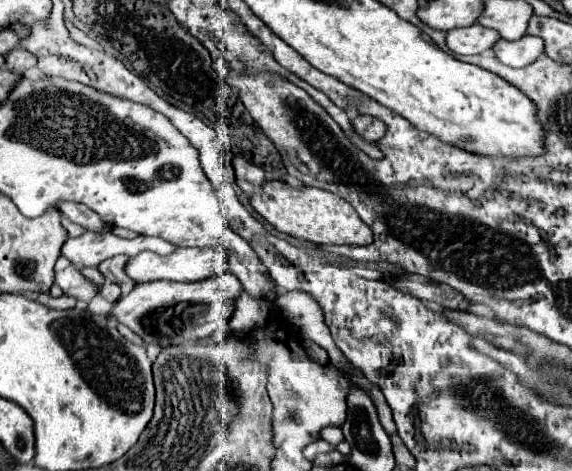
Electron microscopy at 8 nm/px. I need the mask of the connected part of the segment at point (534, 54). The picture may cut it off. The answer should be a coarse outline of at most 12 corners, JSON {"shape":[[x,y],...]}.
{"shape":[[537,36],[499,40],[495,56],[513,68],[529,66],[545,54]]}

